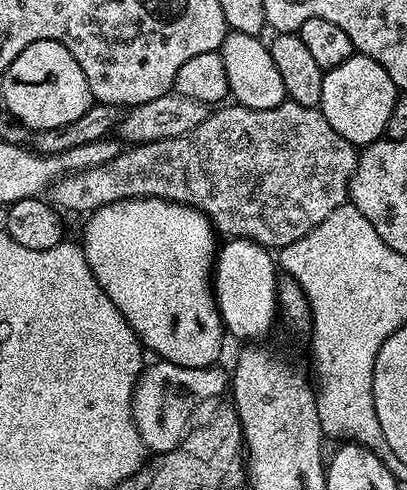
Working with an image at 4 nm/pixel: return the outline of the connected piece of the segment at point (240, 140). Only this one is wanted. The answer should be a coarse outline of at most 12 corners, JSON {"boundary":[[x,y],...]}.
{"boundary":[[220,106],[61,176],[51,203],[197,208],[279,250],[349,203],[319,108]]}

